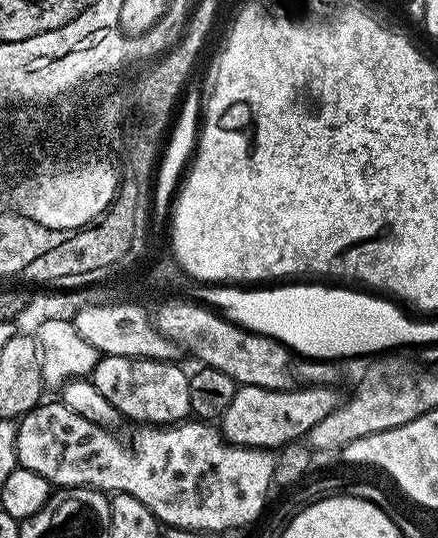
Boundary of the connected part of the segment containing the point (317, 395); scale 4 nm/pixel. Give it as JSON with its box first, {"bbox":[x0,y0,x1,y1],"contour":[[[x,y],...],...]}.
{"bbox":[221,385,341,451],"contour":[[[252,385],[236,388],[233,403],[229,403],[221,418],[223,436],[233,445],[249,445],[252,449],[272,451],[306,438],[310,429],[317,427],[325,415],[341,404],[341,397],[331,387],[299,388],[303,389],[262,389]]]}

